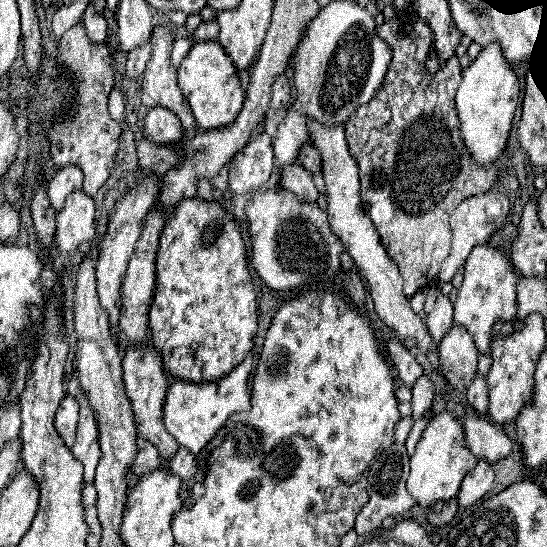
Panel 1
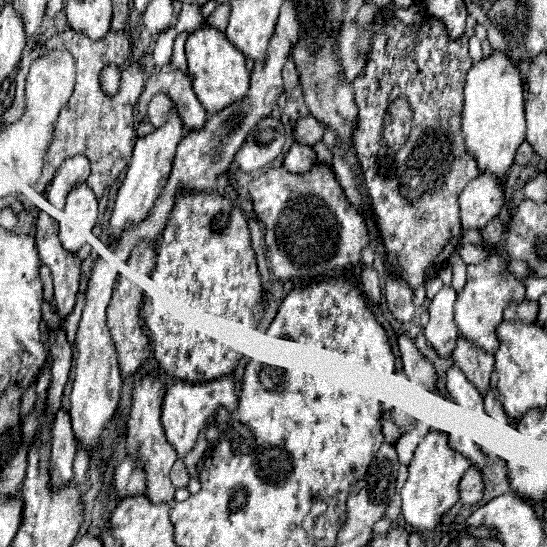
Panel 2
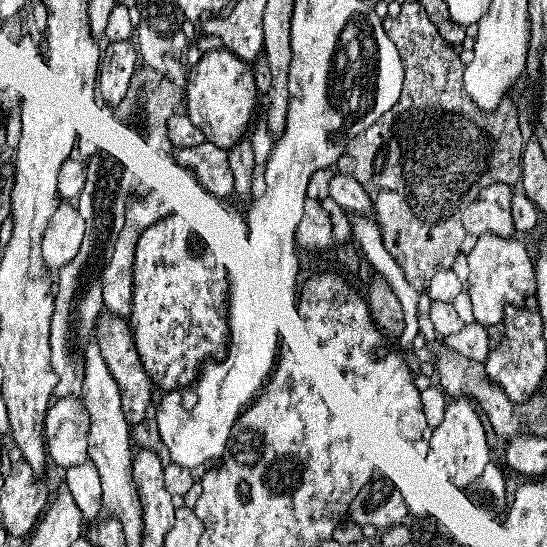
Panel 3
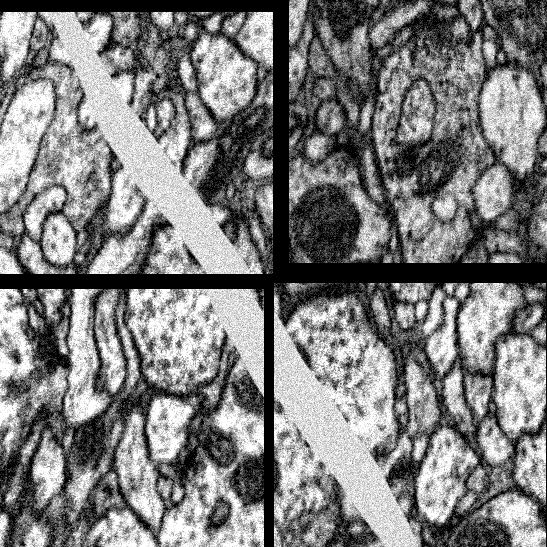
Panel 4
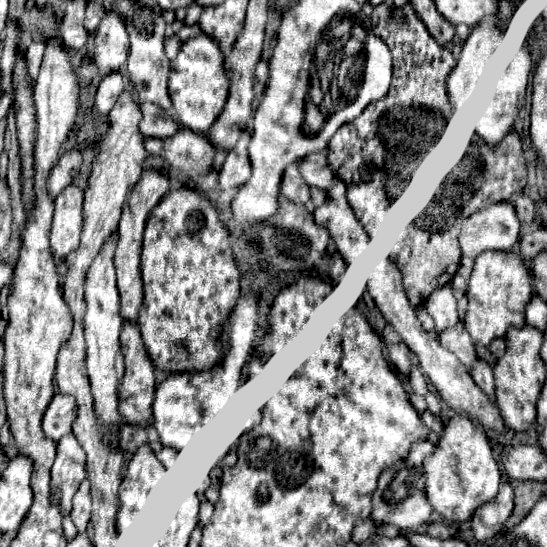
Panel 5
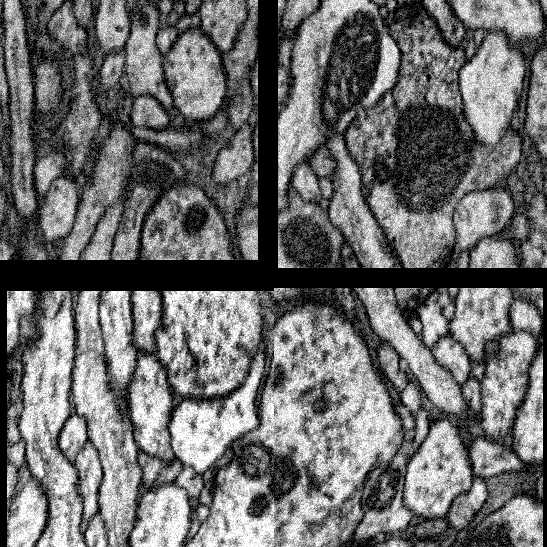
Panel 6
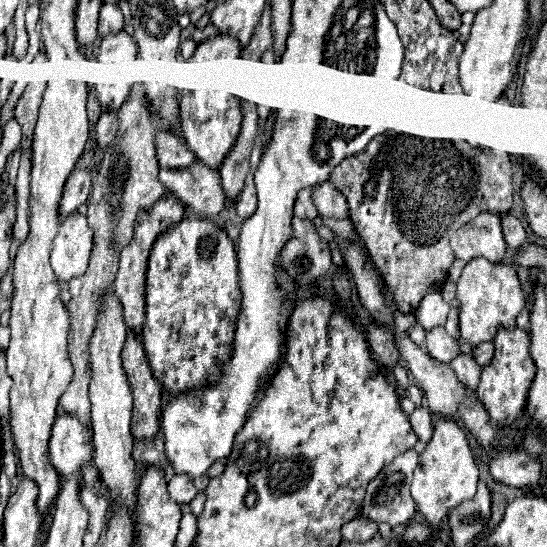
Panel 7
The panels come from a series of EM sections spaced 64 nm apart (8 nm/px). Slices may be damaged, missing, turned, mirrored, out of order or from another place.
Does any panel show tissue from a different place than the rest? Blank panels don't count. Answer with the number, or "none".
none

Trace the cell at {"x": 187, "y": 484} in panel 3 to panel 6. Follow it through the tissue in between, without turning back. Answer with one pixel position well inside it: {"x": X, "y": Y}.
{"x": 189, "y": 481}

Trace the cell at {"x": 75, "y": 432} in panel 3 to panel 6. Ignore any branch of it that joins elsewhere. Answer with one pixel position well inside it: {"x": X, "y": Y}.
{"x": 73, "y": 440}

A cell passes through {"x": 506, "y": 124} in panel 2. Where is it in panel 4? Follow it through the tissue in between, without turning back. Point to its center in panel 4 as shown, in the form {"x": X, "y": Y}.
{"x": 513, "y": 116}

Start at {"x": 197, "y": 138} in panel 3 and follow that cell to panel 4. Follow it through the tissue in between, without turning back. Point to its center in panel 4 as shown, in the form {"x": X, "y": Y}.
{"x": 167, "y": 110}

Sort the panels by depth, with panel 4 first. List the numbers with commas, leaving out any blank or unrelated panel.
4, 2, 1, 6, 5, 7, 3

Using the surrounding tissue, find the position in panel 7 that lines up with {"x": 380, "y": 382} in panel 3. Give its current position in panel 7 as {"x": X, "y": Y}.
{"x": 370, "y": 404}

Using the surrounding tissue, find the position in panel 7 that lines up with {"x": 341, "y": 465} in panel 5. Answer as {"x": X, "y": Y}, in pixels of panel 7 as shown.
{"x": 333, "y": 470}

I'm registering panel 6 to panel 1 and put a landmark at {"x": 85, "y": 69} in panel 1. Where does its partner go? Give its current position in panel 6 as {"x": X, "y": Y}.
{"x": 69, "y": 55}

